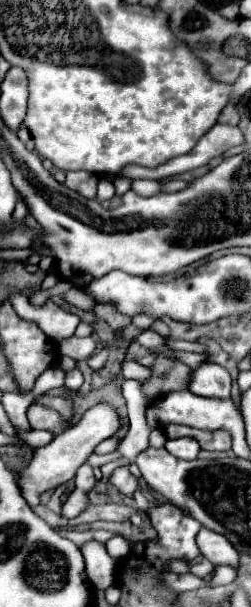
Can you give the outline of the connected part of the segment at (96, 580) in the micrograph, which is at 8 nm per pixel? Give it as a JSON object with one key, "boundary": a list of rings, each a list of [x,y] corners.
{"boundary":[[[89,540],[81,546],[83,558],[85,558],[85,568],[87,574],[97,590],[107,590],[115,582],[115,570],[117,564],[115,560],[107,554],[105,544],[97,540]]]}

